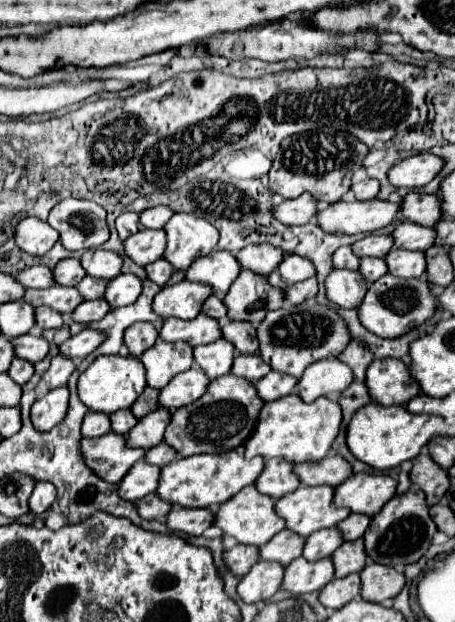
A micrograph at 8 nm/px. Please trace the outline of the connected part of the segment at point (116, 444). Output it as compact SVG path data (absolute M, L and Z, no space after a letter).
M117 433L81 439L81 451L87 465L109 483L119 483L129 473L129 469L145 457L145 449L129 447L125 437Z

